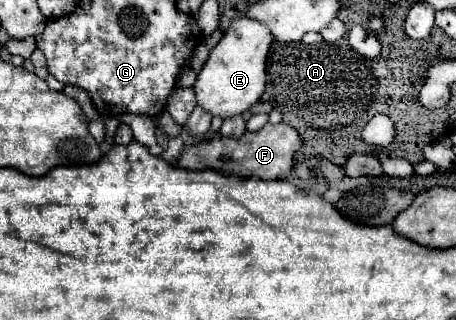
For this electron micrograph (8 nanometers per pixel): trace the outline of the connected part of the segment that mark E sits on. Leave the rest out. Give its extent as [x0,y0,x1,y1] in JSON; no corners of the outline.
[194,17,272,117]

